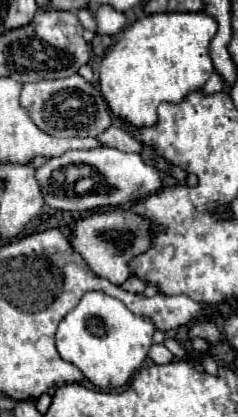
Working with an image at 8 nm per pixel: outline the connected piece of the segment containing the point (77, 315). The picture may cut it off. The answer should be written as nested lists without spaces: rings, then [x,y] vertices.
[[[90,291],[60,321],[56,331],[56,347],[60,357],[76,365],[92,385],[98,389],[118,389],[146,361],[154,331],[156,325],[152,319],[134,315],[124,307],[122,301],[102,291]]]

